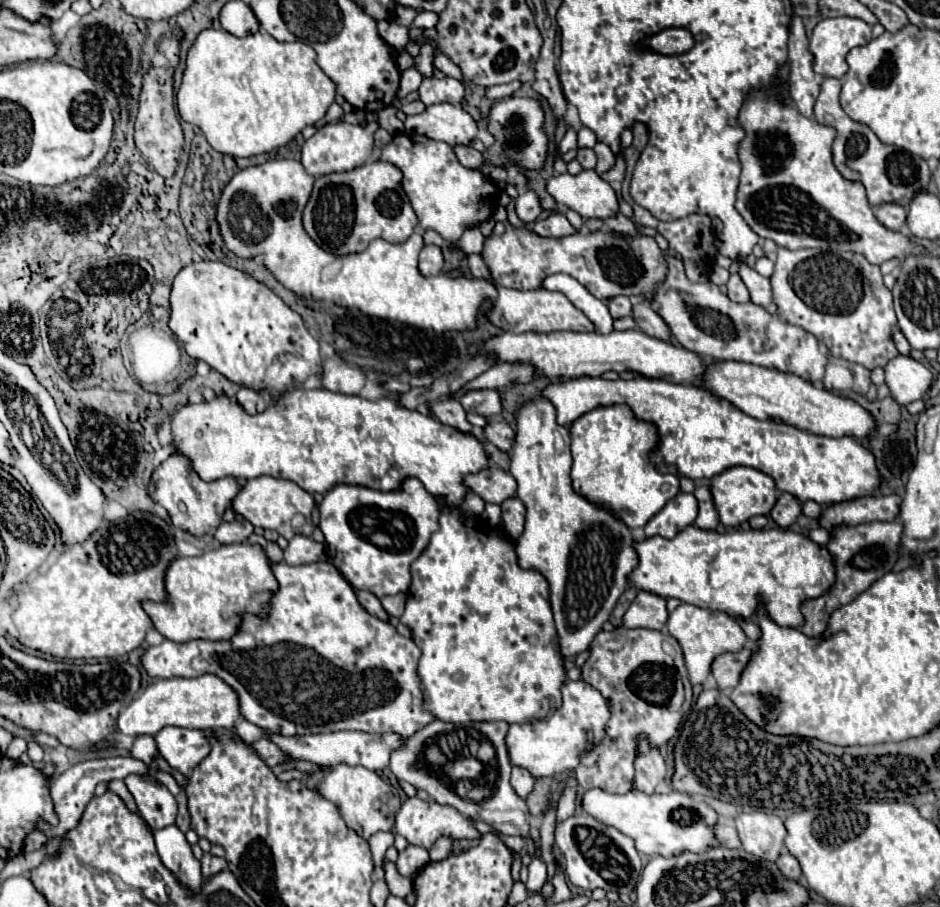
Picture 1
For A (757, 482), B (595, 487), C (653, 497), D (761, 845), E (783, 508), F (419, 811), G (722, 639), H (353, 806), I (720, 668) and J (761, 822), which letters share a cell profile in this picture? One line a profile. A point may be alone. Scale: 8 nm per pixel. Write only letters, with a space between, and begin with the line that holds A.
A
B C
D J
E
F
G
H
I

